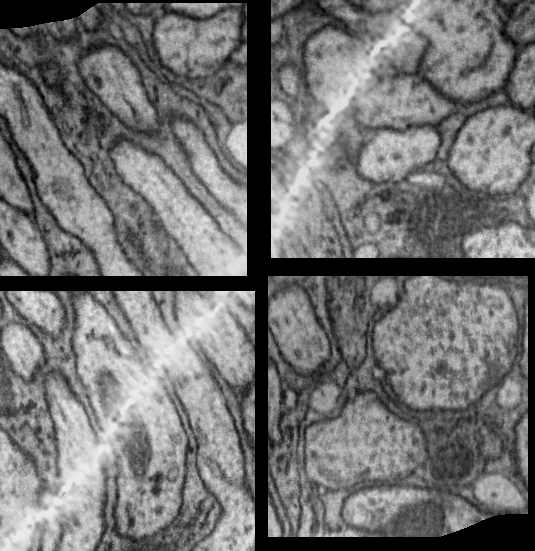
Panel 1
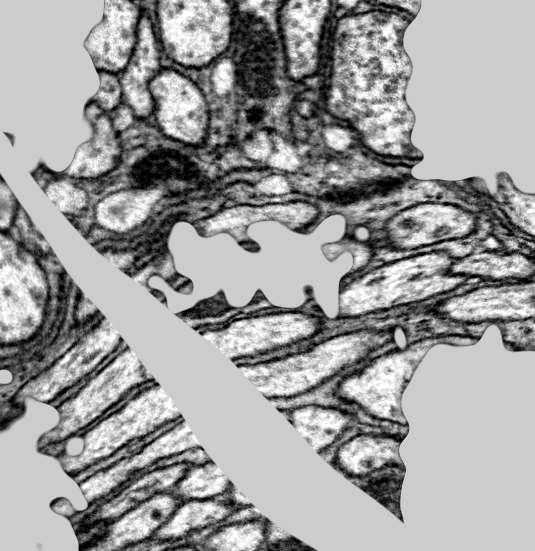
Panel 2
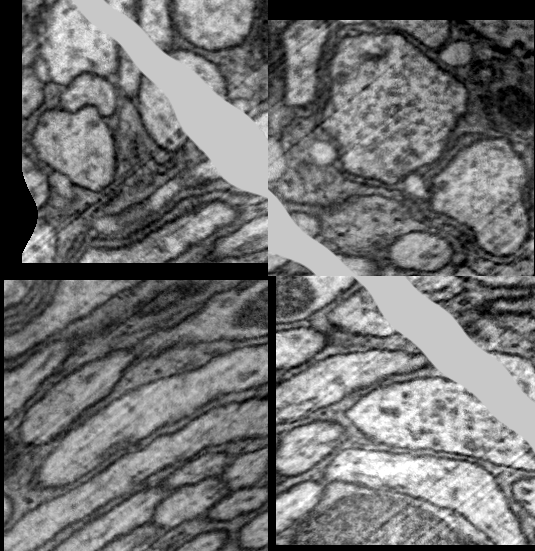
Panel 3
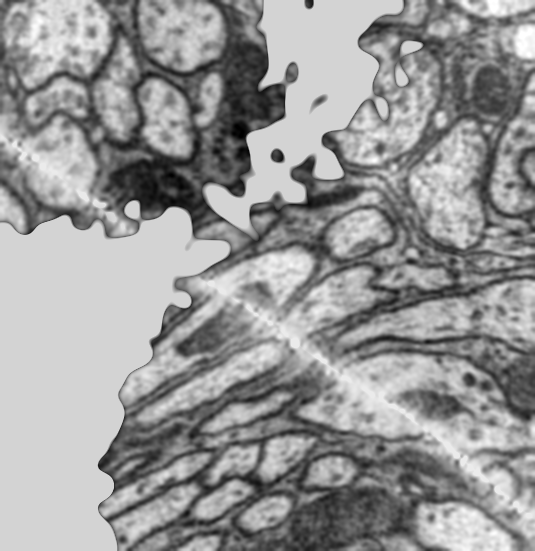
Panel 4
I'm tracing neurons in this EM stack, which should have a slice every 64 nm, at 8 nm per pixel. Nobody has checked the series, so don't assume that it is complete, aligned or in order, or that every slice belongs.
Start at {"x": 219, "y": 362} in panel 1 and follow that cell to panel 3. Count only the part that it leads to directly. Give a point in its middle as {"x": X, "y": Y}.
{"x": 421, "y": 278}

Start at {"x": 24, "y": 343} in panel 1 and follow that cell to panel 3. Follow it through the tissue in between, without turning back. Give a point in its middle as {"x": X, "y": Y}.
{"x": 455, "y": 484}

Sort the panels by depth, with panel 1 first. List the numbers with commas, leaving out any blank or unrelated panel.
1, 4, 2, 3

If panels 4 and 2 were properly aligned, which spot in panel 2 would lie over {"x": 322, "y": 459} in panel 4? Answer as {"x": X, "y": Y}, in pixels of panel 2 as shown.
{"x": 342, "y": 449}

